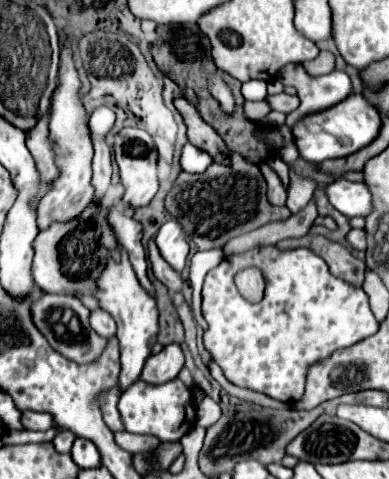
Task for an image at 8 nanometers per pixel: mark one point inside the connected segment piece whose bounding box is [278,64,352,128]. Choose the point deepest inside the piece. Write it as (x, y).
(321, 92)

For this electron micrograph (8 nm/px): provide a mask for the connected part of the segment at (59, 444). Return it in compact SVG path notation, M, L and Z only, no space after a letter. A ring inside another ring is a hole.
M62 430L56 438L54 438L54 448L60 454L70 454L70 430Z

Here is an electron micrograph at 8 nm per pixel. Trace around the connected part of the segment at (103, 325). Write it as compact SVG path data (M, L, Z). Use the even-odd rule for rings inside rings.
M96 310L90 314L90 324L92 328L104 336L104 338L112 338L116 334L116 322L112 320L112 316L108 316L108 312L104 310Z

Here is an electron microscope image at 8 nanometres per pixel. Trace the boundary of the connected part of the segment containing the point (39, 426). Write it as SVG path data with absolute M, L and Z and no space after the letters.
M22 412L22 424L26 430L48 430L52 428L52 416L46 412Z

